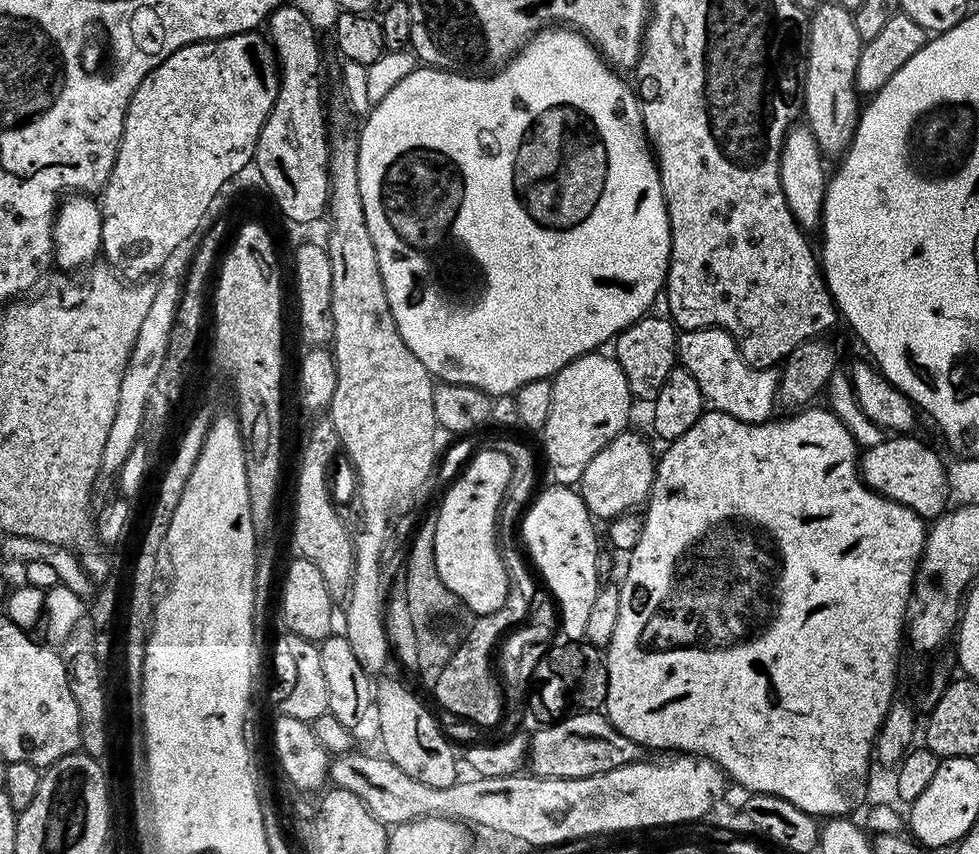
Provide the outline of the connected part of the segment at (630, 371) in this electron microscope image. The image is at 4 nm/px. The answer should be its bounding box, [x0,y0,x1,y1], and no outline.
[614,314,678,401]

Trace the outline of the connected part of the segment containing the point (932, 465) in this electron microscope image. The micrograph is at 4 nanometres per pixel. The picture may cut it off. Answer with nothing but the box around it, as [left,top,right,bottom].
[859,434,950,521]

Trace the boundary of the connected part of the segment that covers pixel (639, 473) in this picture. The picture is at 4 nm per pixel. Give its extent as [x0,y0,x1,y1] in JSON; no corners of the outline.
[578,431,657,522]

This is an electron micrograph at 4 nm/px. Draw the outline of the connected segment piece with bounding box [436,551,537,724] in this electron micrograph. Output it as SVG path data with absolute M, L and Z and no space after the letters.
M516 552L503 553L504 569L508 575L506 602L502 602L498 610L485 616L476 616L471 621L468 632L464 635L464 641L455 645L456 653L445 662L444 669L436 676L437 702L446 711L453 712L464 720L473 720L476 724L496 724L499 720L501 723L502 688L494 675L494 653L505 634L525 623L524 615L531 610L532 599L536 596L537 581L534 579L533 569L529 561L521 556Z

